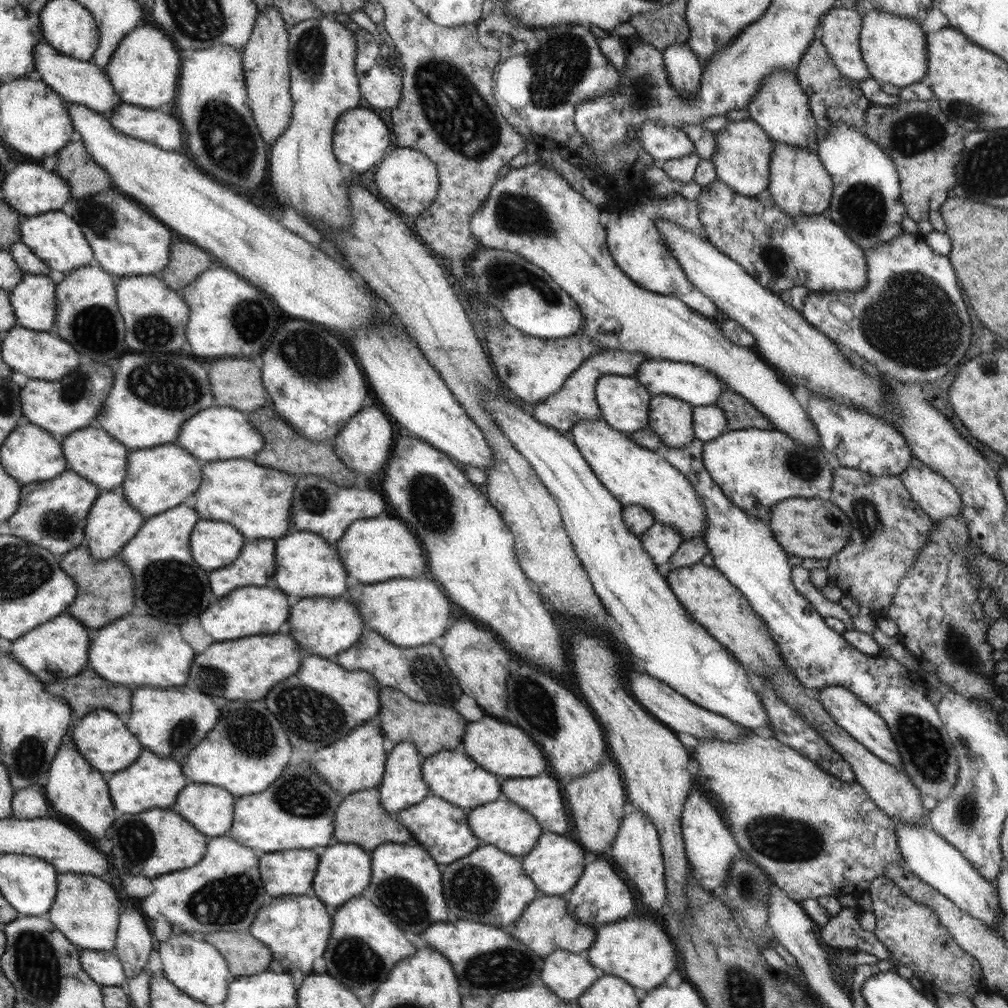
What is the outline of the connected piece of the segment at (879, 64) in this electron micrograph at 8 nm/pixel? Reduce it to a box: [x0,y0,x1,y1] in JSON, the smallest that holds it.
[859,7,928,88]

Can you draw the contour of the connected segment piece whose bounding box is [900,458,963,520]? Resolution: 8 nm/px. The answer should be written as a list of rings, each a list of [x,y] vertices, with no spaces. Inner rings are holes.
[[[917,458],[911,460],[910,466],[903,472],[903,484],[907,487],[907,491],[911,493],[914,500],[917,501],[920,508],[927,513],[932,520],[944,520],[949,516],[958,516],[961,514],[962,503],[958,489],[946,477],[940,476],[932,468],[928,468],[926,464],[920,462]]]

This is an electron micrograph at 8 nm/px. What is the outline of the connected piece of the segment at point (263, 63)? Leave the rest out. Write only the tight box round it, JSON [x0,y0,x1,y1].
[242,6,293,144]

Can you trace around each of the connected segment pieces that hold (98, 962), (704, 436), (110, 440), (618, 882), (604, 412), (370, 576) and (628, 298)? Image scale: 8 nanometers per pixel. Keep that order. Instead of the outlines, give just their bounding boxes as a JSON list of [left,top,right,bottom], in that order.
[[80,950,126,986],[694,404,728,442],[60,424,130,492],[567,858,636,927],[594,373,652,434],[337,516,426,584],[471,163,820,448]]

